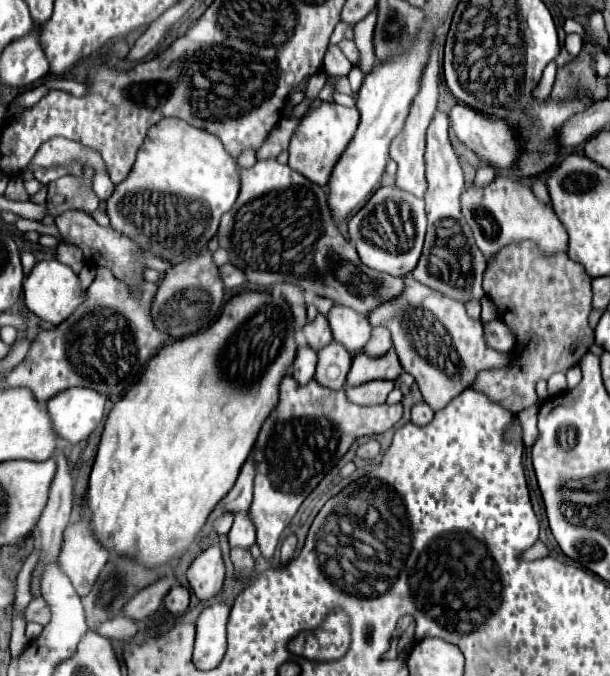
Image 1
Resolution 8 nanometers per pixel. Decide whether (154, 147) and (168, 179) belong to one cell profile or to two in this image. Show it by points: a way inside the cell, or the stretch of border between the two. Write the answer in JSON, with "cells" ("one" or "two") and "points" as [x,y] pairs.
{"cells":"one","points":[[167,174]]}

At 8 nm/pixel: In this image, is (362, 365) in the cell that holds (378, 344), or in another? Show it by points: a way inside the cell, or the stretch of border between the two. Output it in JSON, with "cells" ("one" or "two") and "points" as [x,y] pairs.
{"cells":"two","points":[[363,351],[366,355],[369,355],[371,358],[376,358],[385,355],[393,347]]}

